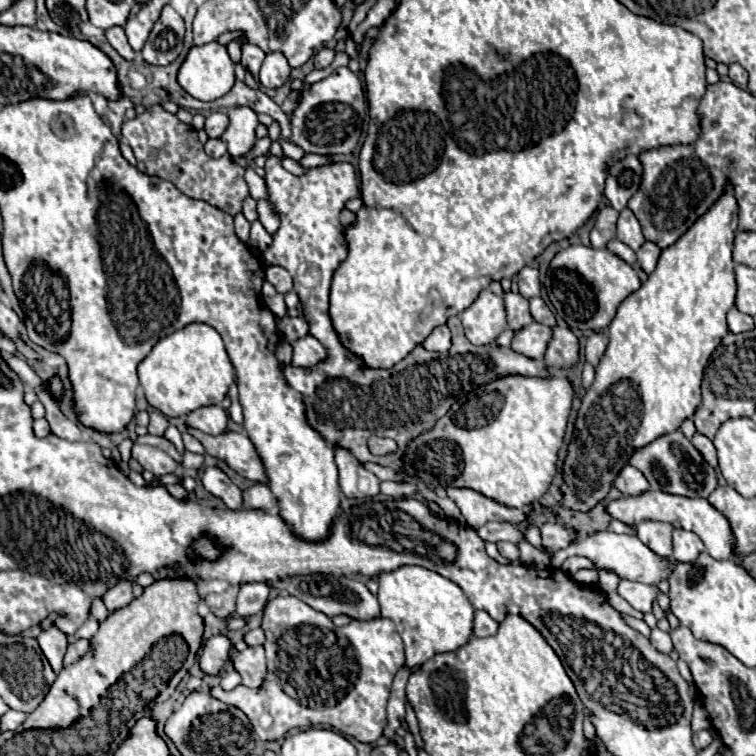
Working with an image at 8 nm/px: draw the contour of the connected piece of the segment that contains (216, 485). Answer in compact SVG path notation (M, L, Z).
M206 468L204 476L202 476L202 484L208 492L212 492L214 496L222 498L224 504L230 510L240 510L244 500L242 500L242 490L218 468Z

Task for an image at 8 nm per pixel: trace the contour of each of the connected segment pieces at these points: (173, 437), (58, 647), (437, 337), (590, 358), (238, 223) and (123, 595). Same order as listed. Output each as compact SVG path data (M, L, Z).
M168 426L168 430L166 430L166 434L164 434L164 438L168 438L174 446L176 446L176 450L180 452L180 454L184 454L184 444L182 444L182 436L180 436L180 432L178 432L178 428L176 426Z
M50 626L46 632L42 632L38 636L38 644L42 648L42 654L48 658L52 670L58 674L62 670L62 658L66 654L66 646L68 646L66 634L60 632L58 628Z
M446 324L438 326L432 330L432 334L422 342L422 346L426 350L434 350L434 352L448 352L450 348L450 330Z
M594 332L594 334L590 334L588 340L586 340L586 362L590 362L592 366L598 366L606 346L608 346L606 332Z
M236 214L236 216L234 216L234 226L236 226L236 236L238 236L242 242L248 242L250 222L248 222L242 214Z
M122 580L122 584L116 584L114 588L110 588L104 594L104 604L106 604L108 612L116 612L116 610L128 606L132 600L134 600L132 584L126 584L126 580Z

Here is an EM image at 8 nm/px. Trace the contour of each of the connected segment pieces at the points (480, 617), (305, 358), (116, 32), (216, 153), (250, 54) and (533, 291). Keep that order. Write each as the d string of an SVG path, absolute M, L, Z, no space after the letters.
M478 610L476 618L474 618L474 636L482 638L482 636L494 636L498 632L498 622L492 620L486 612Z
M304 336L300 340L296 340L294 344L294 358L292 364L294 366L302 366L302 368L312 368L318 362L328 358L328 350L322 346L320 340L316 340L314 336Z
M112 26L112 28L108 28L108 30L106 30L106 38L108 38L108 42L110 42L126 60L134 60L136 52L130 48L122 26Z
M210 138L204 148L206 148L206 154L210 154L214 158L220 158L226 154L226 144L220 138Z
M244 42L244 44L242 44L242 60L240 60L240 64L242 64L252 76L258 76L258 70L260 70L260 66L262 66L262 62L264 62L264 56L266 56L266 54L264 54L258 46Z
M522 268L518 272L518 286L520 286L520 294L524 298L534 298L534 296L540 296L540 280L538 280L538 270L536 268Z

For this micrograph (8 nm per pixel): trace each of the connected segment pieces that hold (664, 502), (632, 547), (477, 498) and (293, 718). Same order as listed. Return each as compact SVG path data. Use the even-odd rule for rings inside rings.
M646 490L638 496L622 496L618 500L608 502L606 512L614 520L620 520L628 526L636 526L638 522L644 522L644 520L660 520L660 522L668 522L676 528L692 530L700 536L700 540L704 542L710 556L714 556L716 560L734 560L734 538L732 538L732 532L730 532L730 524L704 498L686 498L686 496L666 494L666 492L660 492L660 490Z
M600 530L594 534L586 534L586 536L578 534L568 544L568 548L560 550L560 560L554 562L554 566L560 566L568 556L586 556L600 570L610 570L610 572L618 574L620 578L636 580L636 582L644 582L644 584L652 584L652 586L670 574L670 562L662 560L660 556L654 556L654 552L650 552L650 548L646 548L646 544L642 544L632 534L614 534L608 530Z
M446 486L446 494L456 502L464 520L472 528L480 528L490 520L522 520L522 510L502 506L470 488L452 488Z
M276 596L264 608L262 630L266 634L264 650L268 660L264 684L260 688L236 686L230 692L214 686L210 688L210 696L240 708L250 718L260 740L278 740L292 728L308 728L312 724L330 724L332 728L338 728L338 732L366 744L372 744L382 736L392 678L398 668L404 666L404 644L392 620L352 620L348 626L338 628L326 614L310 608L296 596Z

